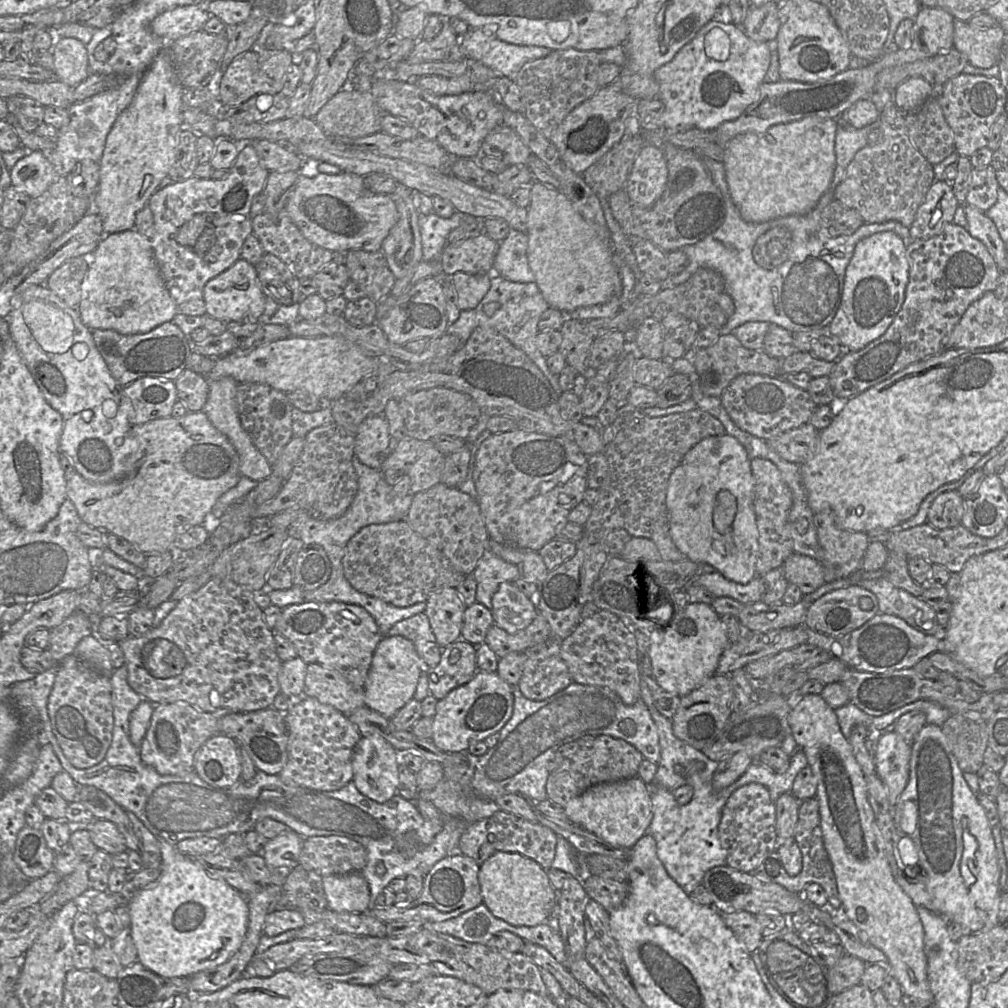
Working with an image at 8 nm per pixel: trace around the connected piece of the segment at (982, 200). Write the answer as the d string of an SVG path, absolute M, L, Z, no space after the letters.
M991 164L982 169L972 168L966 204L986 213L996 202L999 187Z

